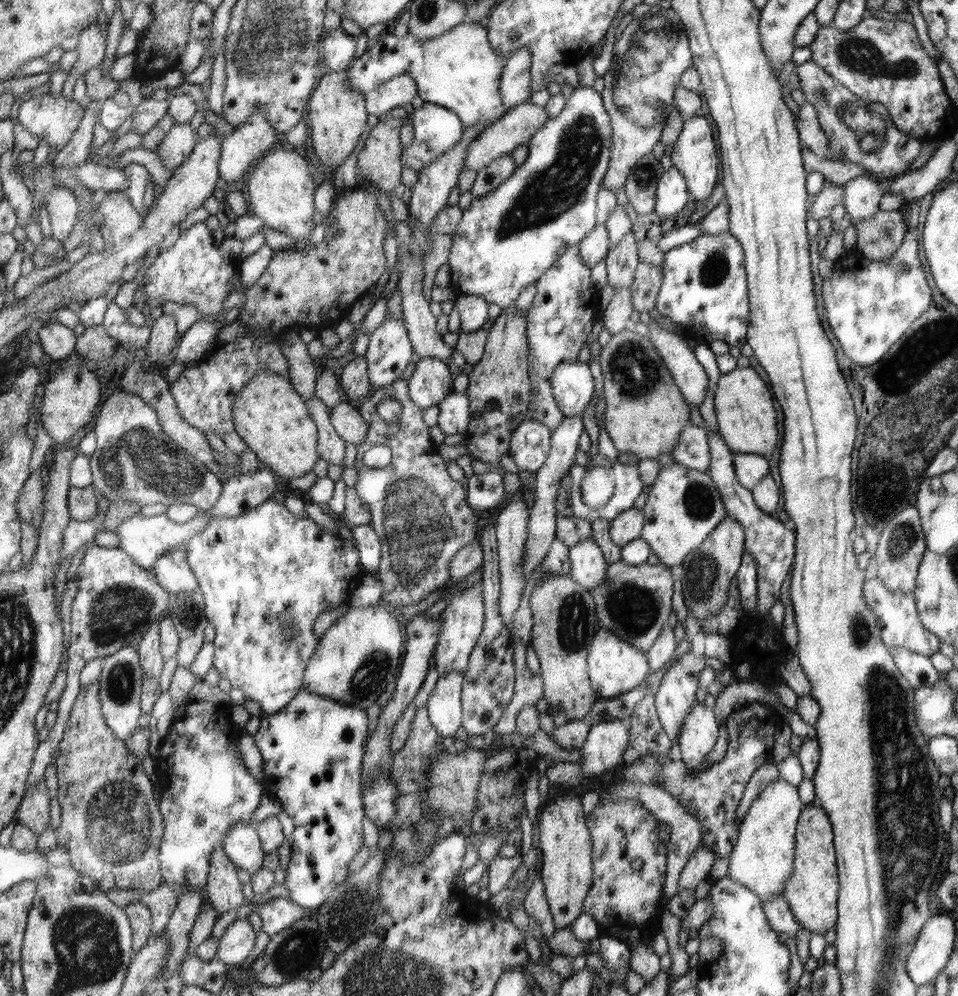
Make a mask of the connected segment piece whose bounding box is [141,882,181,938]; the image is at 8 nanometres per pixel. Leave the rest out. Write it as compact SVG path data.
M163 882L158 888L142 892L142 904L151 912L152 937L162 935L168 926L171 914L176 908L181 889Z

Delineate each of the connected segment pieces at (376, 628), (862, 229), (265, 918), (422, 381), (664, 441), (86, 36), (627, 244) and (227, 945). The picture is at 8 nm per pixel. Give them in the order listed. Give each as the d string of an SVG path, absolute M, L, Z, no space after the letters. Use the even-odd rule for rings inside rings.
M378 605L370 608L349 608L344 616L326 629L315 651L305 668L304 689L326 698L334 699L344 705L356 708L372 706L378 696L386 690L386 686L396 680L400 658L404 652L404 634L398 620Z
M879 210L868 220L853 222L858 231L855 250L876 263L890 259L905 237L905 222L901 212Z
M281 897L264 903L260 908L259 916L263 922L263 931L270 937L292 926L297 920L308 918L302 906L292 899Z
M420 358L408 380L409 397L421 407L437 406L450 394L452 379L446 363L436 358Z
M629 326L613 335L610 342L601 348L599 362L604 382L601 411L605 419L601 424L614 446L619 451L636 455L638 459L656 459L665 452L672 453L677 448L681 432L690 424L690 408L654 343Z
M91 25L76 37L78 44L75 52L78 55L78 61L74 63L73 70L65 80L61 92L66 98L72 98L72 89L76 80L88 70L95 67L100 68L106 56L107 40L104 40L98 26Z
M629 232L614 247L610 248L604 264L607 267L607 282L616 290L633 284L637 265L642 262L638 257L638 240Z
M247 919L235 920L224 931L224 935L220 939L217 939L216 958L222 961L222 963L226 963L228 966L240 965L252 954L256 943L256 936L254 928Z

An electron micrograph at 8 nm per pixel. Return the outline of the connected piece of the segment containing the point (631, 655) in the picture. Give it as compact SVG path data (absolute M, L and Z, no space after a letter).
M600 628L588 649L589 678L599 698L613 699L631 691L644 683L652 670L645 651L608 629Z

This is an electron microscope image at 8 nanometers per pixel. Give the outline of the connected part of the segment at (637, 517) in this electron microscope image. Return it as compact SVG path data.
M639 508L626 510L616 519L610 521L610 538L618 547L629 545L631 541L641 538L645 527L645 516Z

